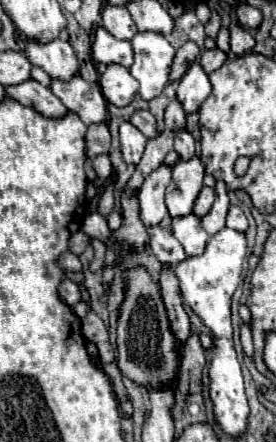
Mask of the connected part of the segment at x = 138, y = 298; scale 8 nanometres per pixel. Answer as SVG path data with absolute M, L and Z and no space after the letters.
M144 265L124 269L124 301L118 311L118 367L124 377L132 379L146 391L158 391L158 387L178 387L180 375L180 349L182 343L174 339L170 321L166 315L160 285L152 279Z

